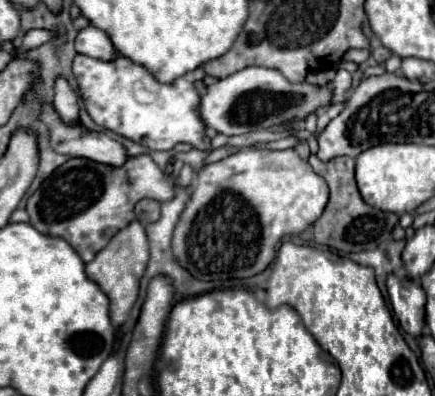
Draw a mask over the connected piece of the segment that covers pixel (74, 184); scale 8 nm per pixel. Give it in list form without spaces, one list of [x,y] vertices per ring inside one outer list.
[[[147,153],[129,157],[127,163],[121,167],[107,167],[107,165],[93,167],[89,159],[69,159],[61,167],[57,167],[57,171],[49,175],[49,179],[45,179],[45,185],[41,183],[41,187],[31,195],[31,199],[27,199],[27,213],[31,217],[29,223],[37,231],[45,235],[63,237],[79,253],[79,257],[87,263],[87,261],[93,261],[93,257],[111,241],[111,237],[117,231],[121,231],[135,219],[135,205],[141,199],[149,197],[149,199],[165,203],[173,199],[173,195],[175,195],[175,189],[169,183],[167,175],[157,167],[157,163]]]

